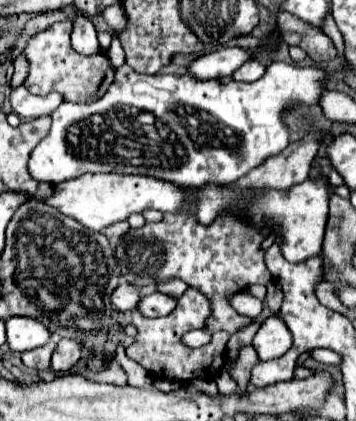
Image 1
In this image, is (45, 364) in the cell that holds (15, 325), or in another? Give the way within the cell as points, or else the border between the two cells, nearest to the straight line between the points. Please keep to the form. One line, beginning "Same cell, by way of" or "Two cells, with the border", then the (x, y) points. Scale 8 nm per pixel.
Two cells, with the border (20, 355), (23, 352), (26, 352), (27, 350), (34, 350), (35, 348), (45, 346), (45, 344), (48, 344), (50, 341), (54, 339)

